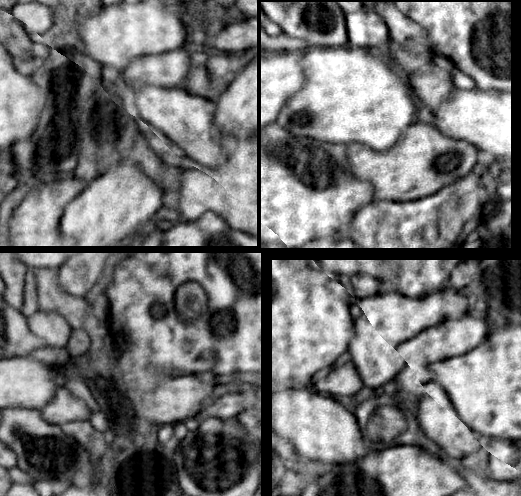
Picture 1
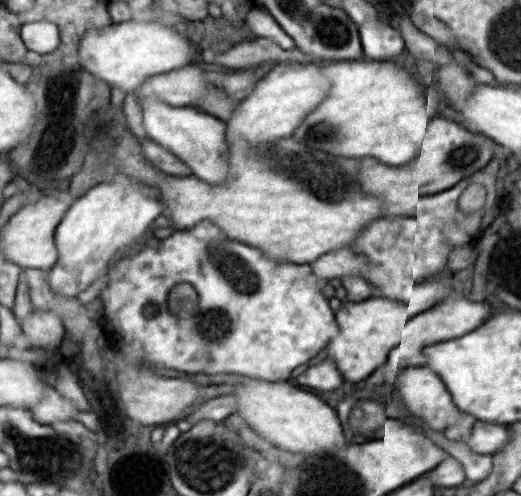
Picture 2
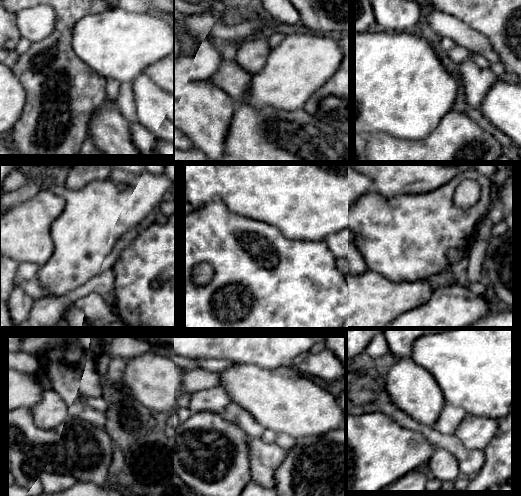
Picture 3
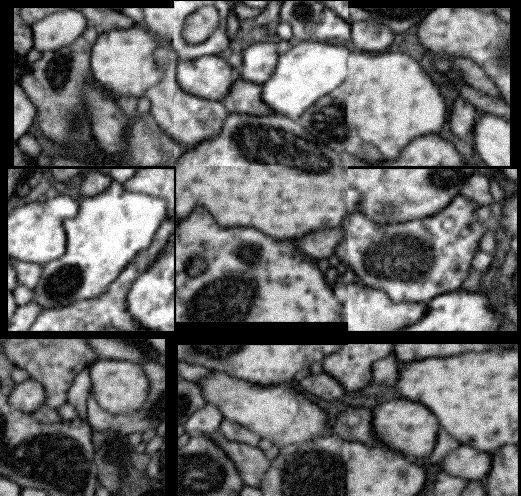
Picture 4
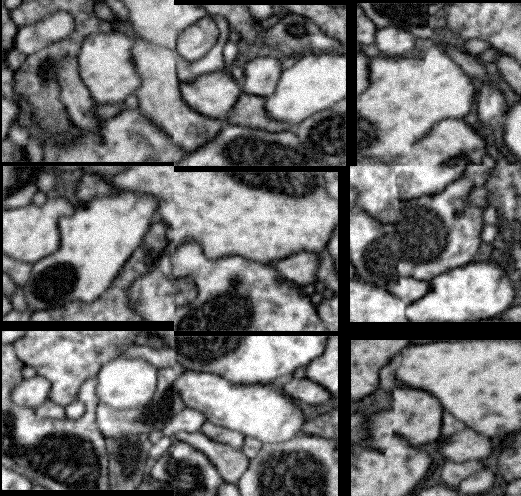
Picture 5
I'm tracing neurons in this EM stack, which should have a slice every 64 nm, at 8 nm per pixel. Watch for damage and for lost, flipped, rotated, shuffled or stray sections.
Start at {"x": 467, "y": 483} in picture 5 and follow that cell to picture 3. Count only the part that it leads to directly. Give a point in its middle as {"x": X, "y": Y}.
{"x": 471, "y": 461}

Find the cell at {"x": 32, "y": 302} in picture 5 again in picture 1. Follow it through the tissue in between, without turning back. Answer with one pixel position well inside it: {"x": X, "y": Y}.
{"x": 123, "y": 199}

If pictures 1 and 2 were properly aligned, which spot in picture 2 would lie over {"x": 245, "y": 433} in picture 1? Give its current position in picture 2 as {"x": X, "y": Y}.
{"x": 238, "y": 433}

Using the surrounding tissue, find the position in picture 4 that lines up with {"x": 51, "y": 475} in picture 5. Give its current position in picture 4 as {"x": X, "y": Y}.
{"x": 41, "y": 478}

